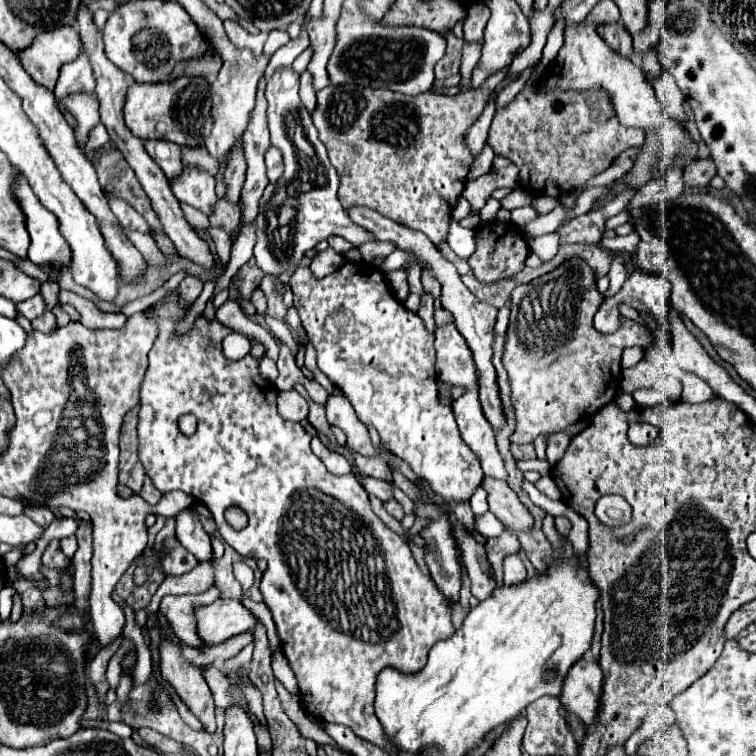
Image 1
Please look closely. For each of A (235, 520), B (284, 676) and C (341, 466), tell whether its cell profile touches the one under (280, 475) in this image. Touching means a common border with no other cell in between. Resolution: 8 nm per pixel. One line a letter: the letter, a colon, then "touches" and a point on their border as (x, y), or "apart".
A: touches (229, 523)
B: touches (291, 669)
C: touches (323, 462)

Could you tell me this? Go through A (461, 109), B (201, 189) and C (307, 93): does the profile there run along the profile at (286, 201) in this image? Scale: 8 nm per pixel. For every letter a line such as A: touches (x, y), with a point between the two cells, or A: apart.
A: touches (329, 161)
B: apart
C: touches (299, 95)

